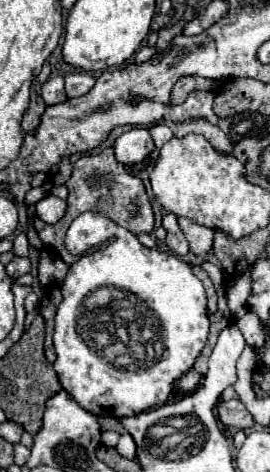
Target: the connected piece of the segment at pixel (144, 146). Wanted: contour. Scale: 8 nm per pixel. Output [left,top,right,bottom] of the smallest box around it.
[113,127,155,165]

